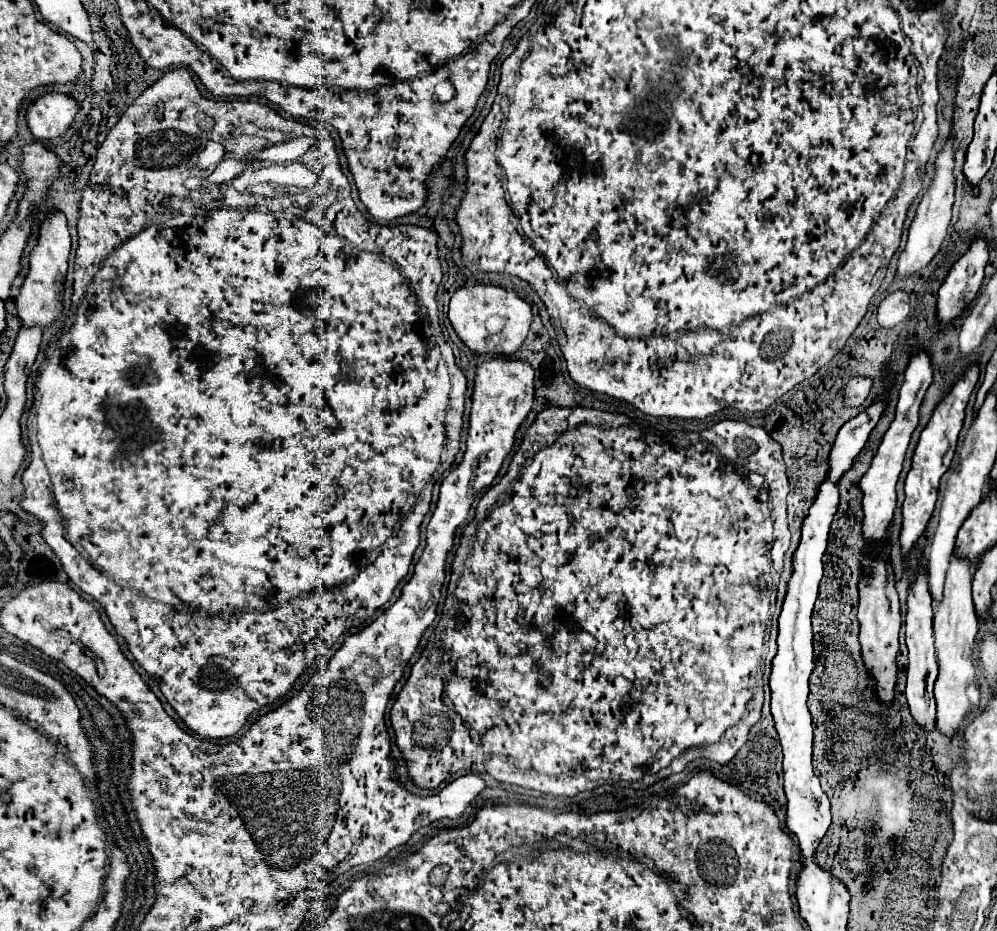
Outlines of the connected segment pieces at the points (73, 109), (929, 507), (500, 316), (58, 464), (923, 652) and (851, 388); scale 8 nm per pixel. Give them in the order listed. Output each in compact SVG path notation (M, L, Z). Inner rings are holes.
M48 93L28 107L26 121L38 141L52 141L72 127L80 109L80 103L72 97Z
M974 365L948 391L948 395L936 407L930 423L926 425L926 429L920 435L918 447L914 451L912 469L908 471L906 485L904 485L906 499L904 499L904 505L902 505L902 531L900 531L900 547L902 547L902 557L904 559L908 559L908 555L914 551L916 541L924 535L924 531L926 531L930 519L932 519L932 513L934 513L934 507L936 507L936 501L938 501L940 479L950 469L954 449L956 449L956 441L958 441L958 433L960 433L962 421L964 421L964 409L966 409L968 397L972 393L976 381L978 381L978 367Z
M472 285L462 287L452 295L448 319L456 335L472 353L490 357L510 357L526 343L526 335L532 323L532 311L530 305L522 301L514 291L506 291L494 285Z
M172 69L164 73L122 113L120 121L112 127L106 141L98 149L92 177L80 201L78 251L74 263L72 301L74 303L78 303L80 299L82 301L78 305L74 325L66 335L62 334L64 337L60 337L52 359L38 377L40 395L36 395L28 417L28 439L32 447L32 461L22 475L24 485L22 507L44 523L42 537L62 561L62 567L70 581L104 605L108 619L112 621L116 631L126 639L134 659L148 671L148 675L158 679L160 689L166 701L172 705L172 709L180 715L182 721L186 721L186 725L194 733L198 733L204 739L234 737L248 723L248 717L252 713L284 697L298 681L298 677L314 665L322 649L332 647L336 643L336 639L348 629L348 617L360 617L358 613L362 611L366 611L370 617L392 597L392 591L396 589L400 579L406 577L410 571L414 551L420 543L420 525L430 509L433 487L441 475L449 469L459 452L468 381L464 373L456 367L452 349L446 345L440 329L436 301L438 285L442 281L442 269L436 251L438 237L432 231L416 225L401 224L388 227L372 222L364 217L354 204L350 183L342 172L336 155L334 139L326 129L316 129L310 125L308 129L300 129L298 121L286 119L262 103L206 99L198 91L188 69ZM200 113L214 121L214 127L210 131L204 131L198 125L196 115ZM246 123L268 125L268 129L282 133L308 133L308 137L314 139L314 145L298 162L311 171L310 176L304 179L294 179L297 177L293 176L293 182L289 185L281 182L270 185L267 182L259 182L256 174L254 177L254 172L245 172L233 180L233 186L237 191L250 192L245 193L245 196L239 196L240 208L216 208L216 211L210 211L212 215L194 215L194 217L174 215L166 223L148 227L148 223L158 213L170 209L172 197L176 199L186 197L184 179L192 175L200 177L208 175L196 169L196 159L200 151L204 151L206 143L218 135L228 137L232 127L240 127Z
M922 561L922 569L918 571L914 585L908 595L908 615L906 615L906 645L908 645L908 685L906 685L906 699L910 705L912 717L918 721L922 731L936 729L936 703L934 703L934 681L938 677L938 661L936 661L936 647L932 637L932 595L928 591L926 579L926 563Z
M854 377L854 379L850 379L850 383L844 389L846 405L852 405L852 407L862 405L864 399L868 397L868 393L870 393L870 387L872 387L872 381L866 379L866 377Z

